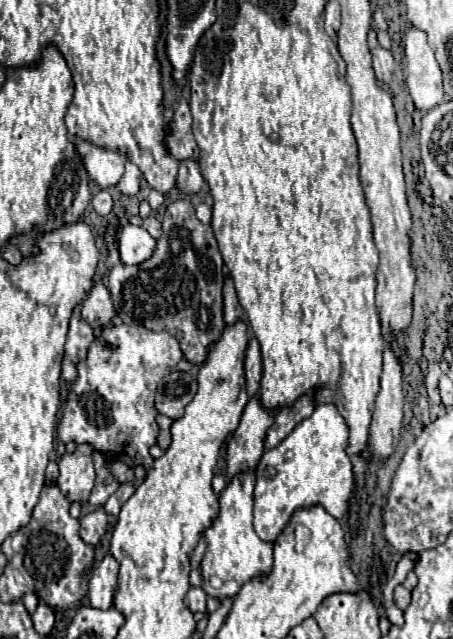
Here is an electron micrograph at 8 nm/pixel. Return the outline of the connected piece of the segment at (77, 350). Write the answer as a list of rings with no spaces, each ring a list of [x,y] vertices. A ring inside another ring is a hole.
[[[75,308],[71,322],[69,322],[69,332],[67,332],[67,342],[65,342],[65,354],[77,364],[79,360],[85,358],[91,342],[95,340],[93,328],[83,320],[79,314],[79,308]]]

